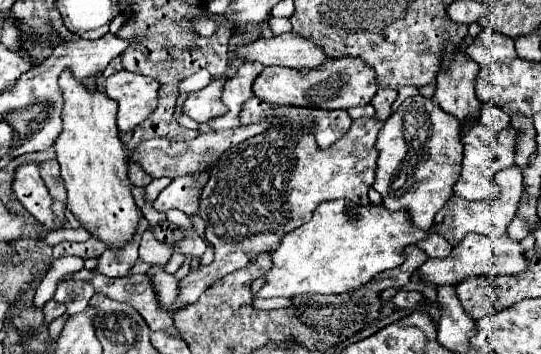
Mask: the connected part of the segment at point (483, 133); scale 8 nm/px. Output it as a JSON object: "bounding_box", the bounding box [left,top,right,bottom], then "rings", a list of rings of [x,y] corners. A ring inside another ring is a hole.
{"bounding_box":[454,122,516,200],"rings":[[[476,122],[468,134],[462,136],[464,144],[464,158],[462,158],[462,174],[454,186],[454,194],[464,200],[482,200],[496,194],[494,176],[502,168],[514,166],[514,146],[516,146],[516,132],[506,128],[502,132],[490,132],[484,124]]]}

